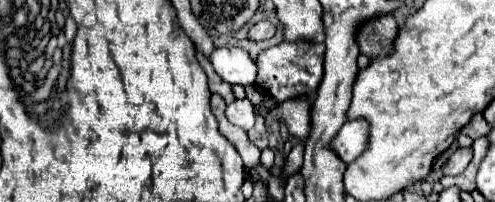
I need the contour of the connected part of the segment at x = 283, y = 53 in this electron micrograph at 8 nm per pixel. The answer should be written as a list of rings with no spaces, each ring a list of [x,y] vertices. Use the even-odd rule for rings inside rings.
[[[283,40],[281,44],[271,46],[257,56],[257,66],[259,66],[257,84],[265,92],[269,92],[269,96],[273,96],[277,102],[309,96],[319,88],[323,80],[323,52],[325,52],[325,44]]]

